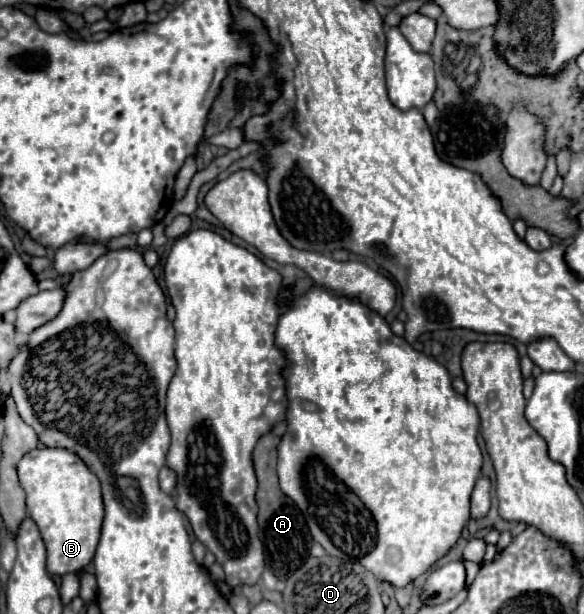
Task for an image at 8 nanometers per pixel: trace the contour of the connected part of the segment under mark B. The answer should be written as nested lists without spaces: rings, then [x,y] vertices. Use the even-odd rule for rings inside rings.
[[[37,447],[25,453],[17,471],[27,493],[29,515],[39,525],[47,547],[47,571],[51,575],[79,573],[93,559],[101,535],[103,499],[99,479],[75,453],[59,447]]]

